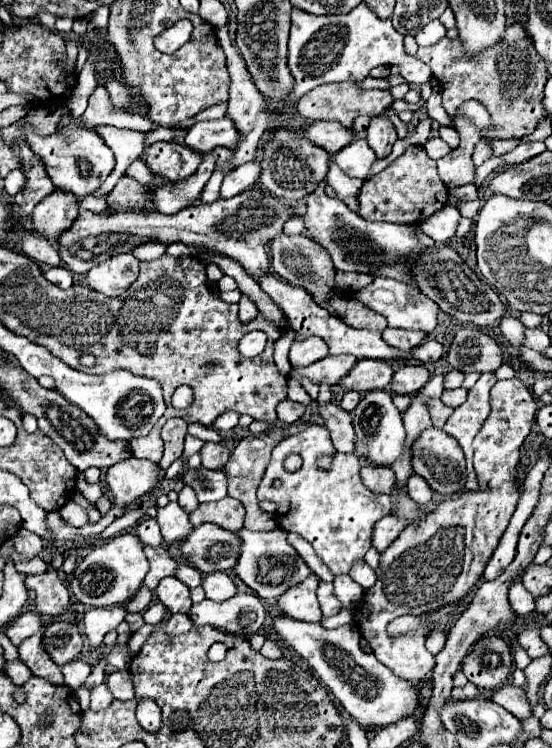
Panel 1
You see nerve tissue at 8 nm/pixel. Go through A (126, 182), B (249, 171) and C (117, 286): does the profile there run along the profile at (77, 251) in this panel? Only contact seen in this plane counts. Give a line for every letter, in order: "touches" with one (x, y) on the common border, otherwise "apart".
A: touches (128, 210)
B: touches (240, 192)
C: touches (107, 260)

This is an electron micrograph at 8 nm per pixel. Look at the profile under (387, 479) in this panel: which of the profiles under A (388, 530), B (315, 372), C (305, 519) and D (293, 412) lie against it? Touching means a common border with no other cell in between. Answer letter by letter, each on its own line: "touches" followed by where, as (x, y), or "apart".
A: apart
B: apart
C: touches (365, 484)
D: apart

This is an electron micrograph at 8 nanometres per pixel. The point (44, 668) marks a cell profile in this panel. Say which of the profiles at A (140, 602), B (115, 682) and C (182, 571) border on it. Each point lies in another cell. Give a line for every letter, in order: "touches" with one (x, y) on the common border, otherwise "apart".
A: apart
B: apart
C: apart

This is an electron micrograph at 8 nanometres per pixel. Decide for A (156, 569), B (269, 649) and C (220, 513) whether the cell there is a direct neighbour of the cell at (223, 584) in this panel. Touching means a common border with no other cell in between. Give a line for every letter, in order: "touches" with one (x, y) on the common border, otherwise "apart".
A: apart
B: apart
C: apart

